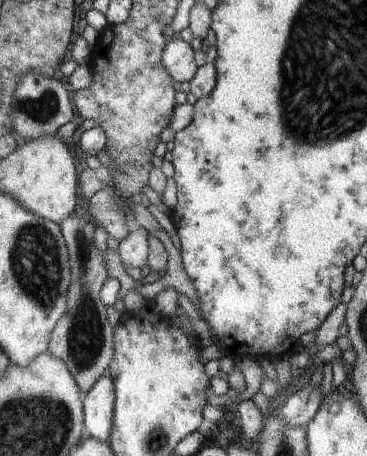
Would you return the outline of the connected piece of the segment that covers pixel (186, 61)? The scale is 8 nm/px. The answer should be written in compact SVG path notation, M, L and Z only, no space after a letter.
M174 37L167 41L161 54L163 67L178 86L182 82L190 82L196 74L196 61L194 49L188 41Z

